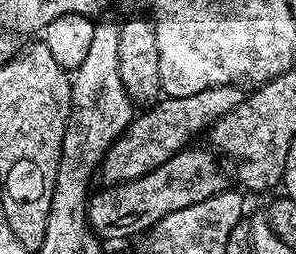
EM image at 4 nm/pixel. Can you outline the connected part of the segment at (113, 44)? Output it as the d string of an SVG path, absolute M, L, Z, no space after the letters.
M108 21L98 22L94 26L87 55L75 70L71 81L72 103L69 127L64 133L60 166L57 169L56 187L53 189L51 205L51 211L65 209L68 217L72 216L75 208L80 208L83 203L73 197L74 193L82 193L79 182L92 176L90 169L102 161L116 139L118 142L135 115L133 102L126 92L119 73L120 37L120 26Z

